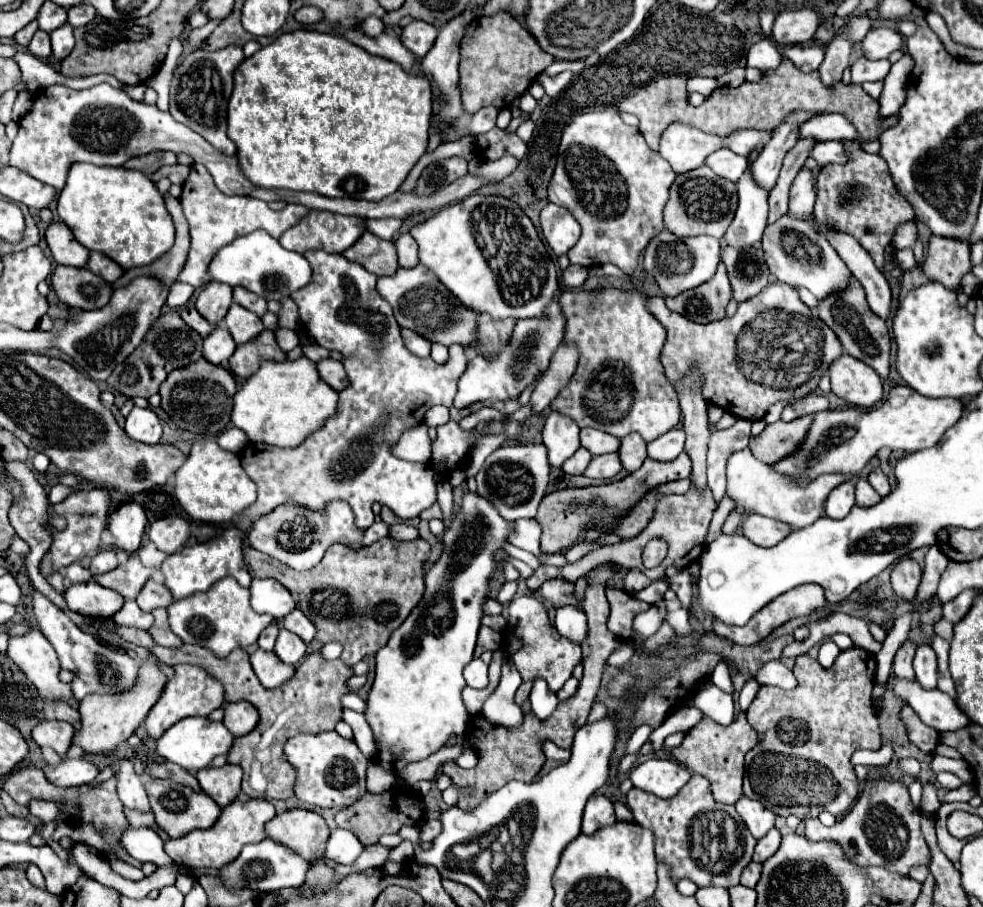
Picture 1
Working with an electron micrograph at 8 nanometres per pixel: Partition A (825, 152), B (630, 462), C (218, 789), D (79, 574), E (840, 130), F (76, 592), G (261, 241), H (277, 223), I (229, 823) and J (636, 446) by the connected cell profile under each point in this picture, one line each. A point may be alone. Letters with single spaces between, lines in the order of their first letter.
A
B J
C
D
E
F
G
H
I

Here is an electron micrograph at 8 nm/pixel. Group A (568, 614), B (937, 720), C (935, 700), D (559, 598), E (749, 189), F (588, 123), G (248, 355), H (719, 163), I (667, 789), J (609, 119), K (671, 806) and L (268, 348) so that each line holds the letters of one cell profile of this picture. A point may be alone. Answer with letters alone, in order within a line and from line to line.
A
B C
D
E
F J
G L
H
I
K

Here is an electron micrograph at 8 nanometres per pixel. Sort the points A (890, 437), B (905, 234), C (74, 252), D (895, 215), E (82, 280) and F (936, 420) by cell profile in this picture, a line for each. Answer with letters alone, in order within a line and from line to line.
A F
B
C
D
E

